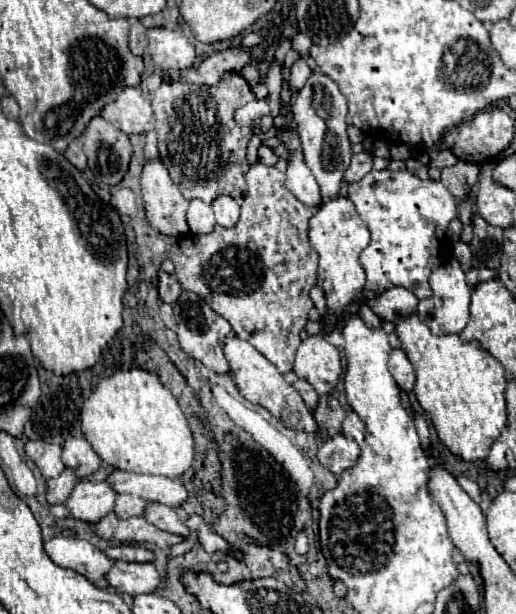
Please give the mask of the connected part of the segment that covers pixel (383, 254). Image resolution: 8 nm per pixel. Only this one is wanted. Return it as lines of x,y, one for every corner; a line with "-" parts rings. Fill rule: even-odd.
370,170
362,180
352,182
348,186
348,198
354,202
360,218
366,222
372,232
372,240
368,248
360,254
360,264
366,272
366,288
372,292
386,292
390,288
402,286
414,292
420,300
428,298
428,274
440,264
440,238
444,236
452,218
456,218
456,200
448,192
442,182
436,180
420,180
408,170
392,172
392,170

